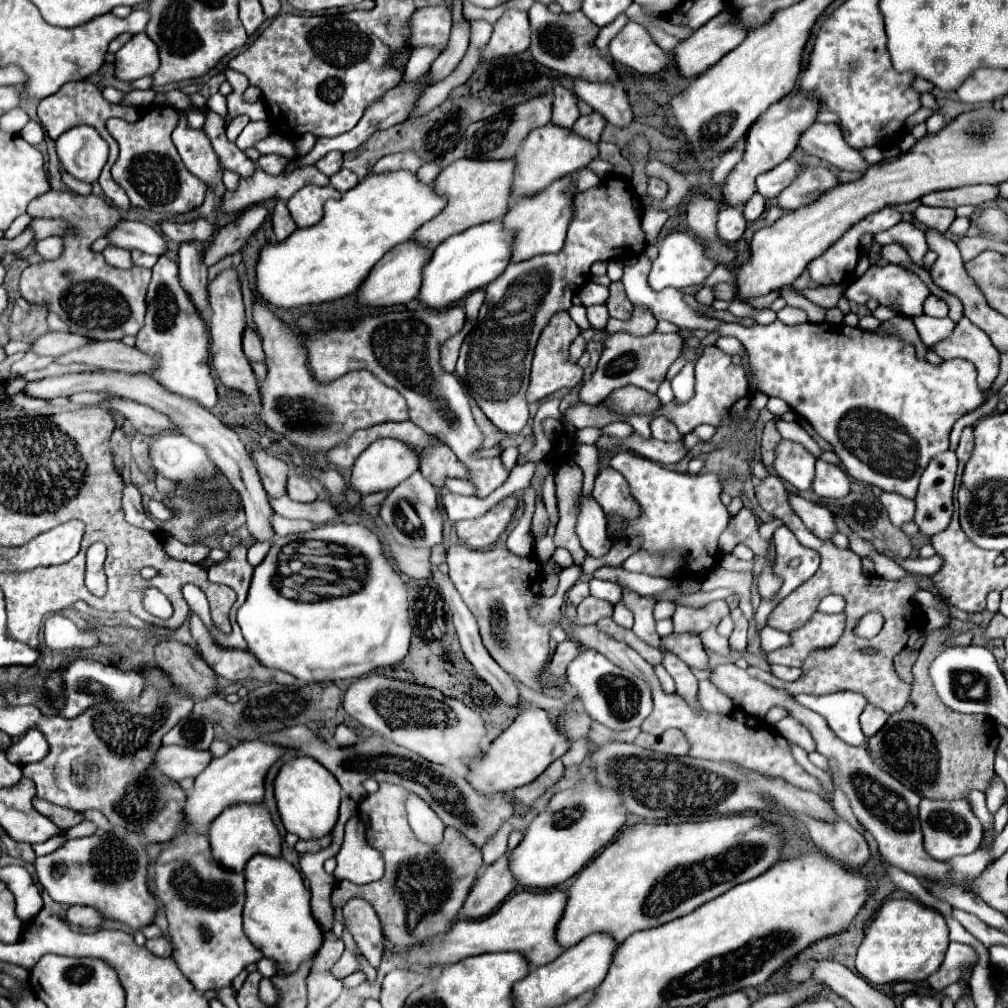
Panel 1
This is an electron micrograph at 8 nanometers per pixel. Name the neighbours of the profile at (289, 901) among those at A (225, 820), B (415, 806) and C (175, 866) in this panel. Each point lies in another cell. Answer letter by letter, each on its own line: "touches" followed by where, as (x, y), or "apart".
A: touches (259, 854)
B: apart
C: touches (242, 921)

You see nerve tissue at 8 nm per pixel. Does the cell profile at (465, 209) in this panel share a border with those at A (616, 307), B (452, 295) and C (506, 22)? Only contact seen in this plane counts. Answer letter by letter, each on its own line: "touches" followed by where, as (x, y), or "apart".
A: apart
B: touches (465, 230)
C: apart

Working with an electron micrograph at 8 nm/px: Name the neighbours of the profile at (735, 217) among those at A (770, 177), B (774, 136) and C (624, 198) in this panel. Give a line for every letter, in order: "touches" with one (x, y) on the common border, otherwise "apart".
A: apart
B: touches (731, 205)
C: apart

